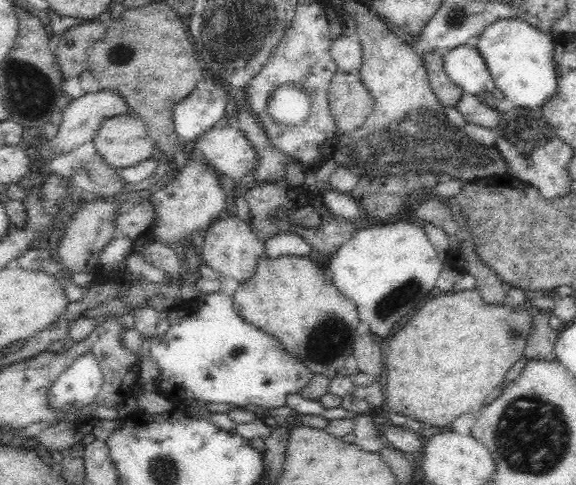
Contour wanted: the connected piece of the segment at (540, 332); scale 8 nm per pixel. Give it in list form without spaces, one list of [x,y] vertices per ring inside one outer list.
[[[534,312],[535,323],[526,343],[524,357],[528,359],[539,359],[547,362],[557,362],[554,345],[558,338],[558,331],[548,326],[549,316]]]

